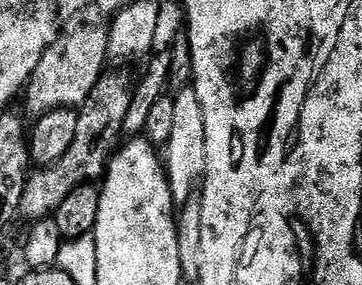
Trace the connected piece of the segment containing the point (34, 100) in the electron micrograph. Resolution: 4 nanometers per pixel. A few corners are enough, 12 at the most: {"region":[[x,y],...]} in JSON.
{"region":[[107,29],[64,32],[25,86],[28,114],[75,109],[108,68]]}

